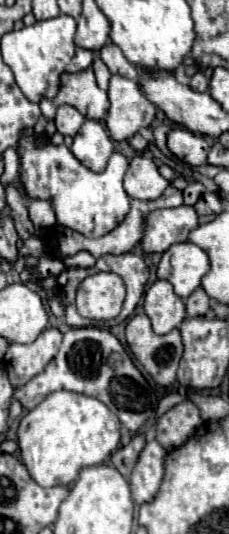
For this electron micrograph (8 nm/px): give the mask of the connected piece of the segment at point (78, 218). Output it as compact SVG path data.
M38 118L34 134L20 138L18 158L20 158L20 180L24 192L30 200L48 200L56 214L56 224L76 230L88 238L100 238L114 230L130 210L130 198L122 188L122 178L128 168L128 160L114 152L108 160L104 172L96 174L82 166L78 158L64 146L54 146L46 140L42 146L36 142L38 136L44 136L46 118Z

